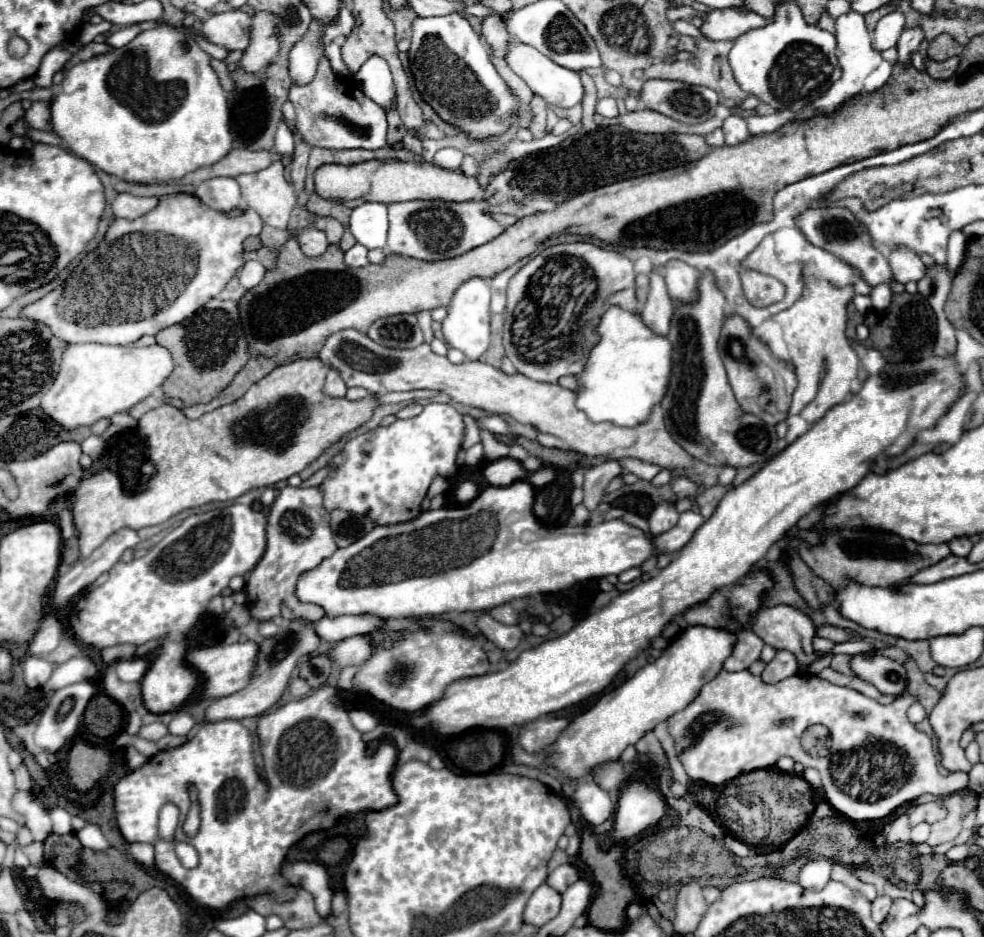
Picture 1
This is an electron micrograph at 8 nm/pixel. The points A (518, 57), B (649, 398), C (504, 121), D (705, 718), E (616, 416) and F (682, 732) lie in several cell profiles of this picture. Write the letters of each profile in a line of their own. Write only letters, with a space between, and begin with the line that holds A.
A
B E
C
D F

